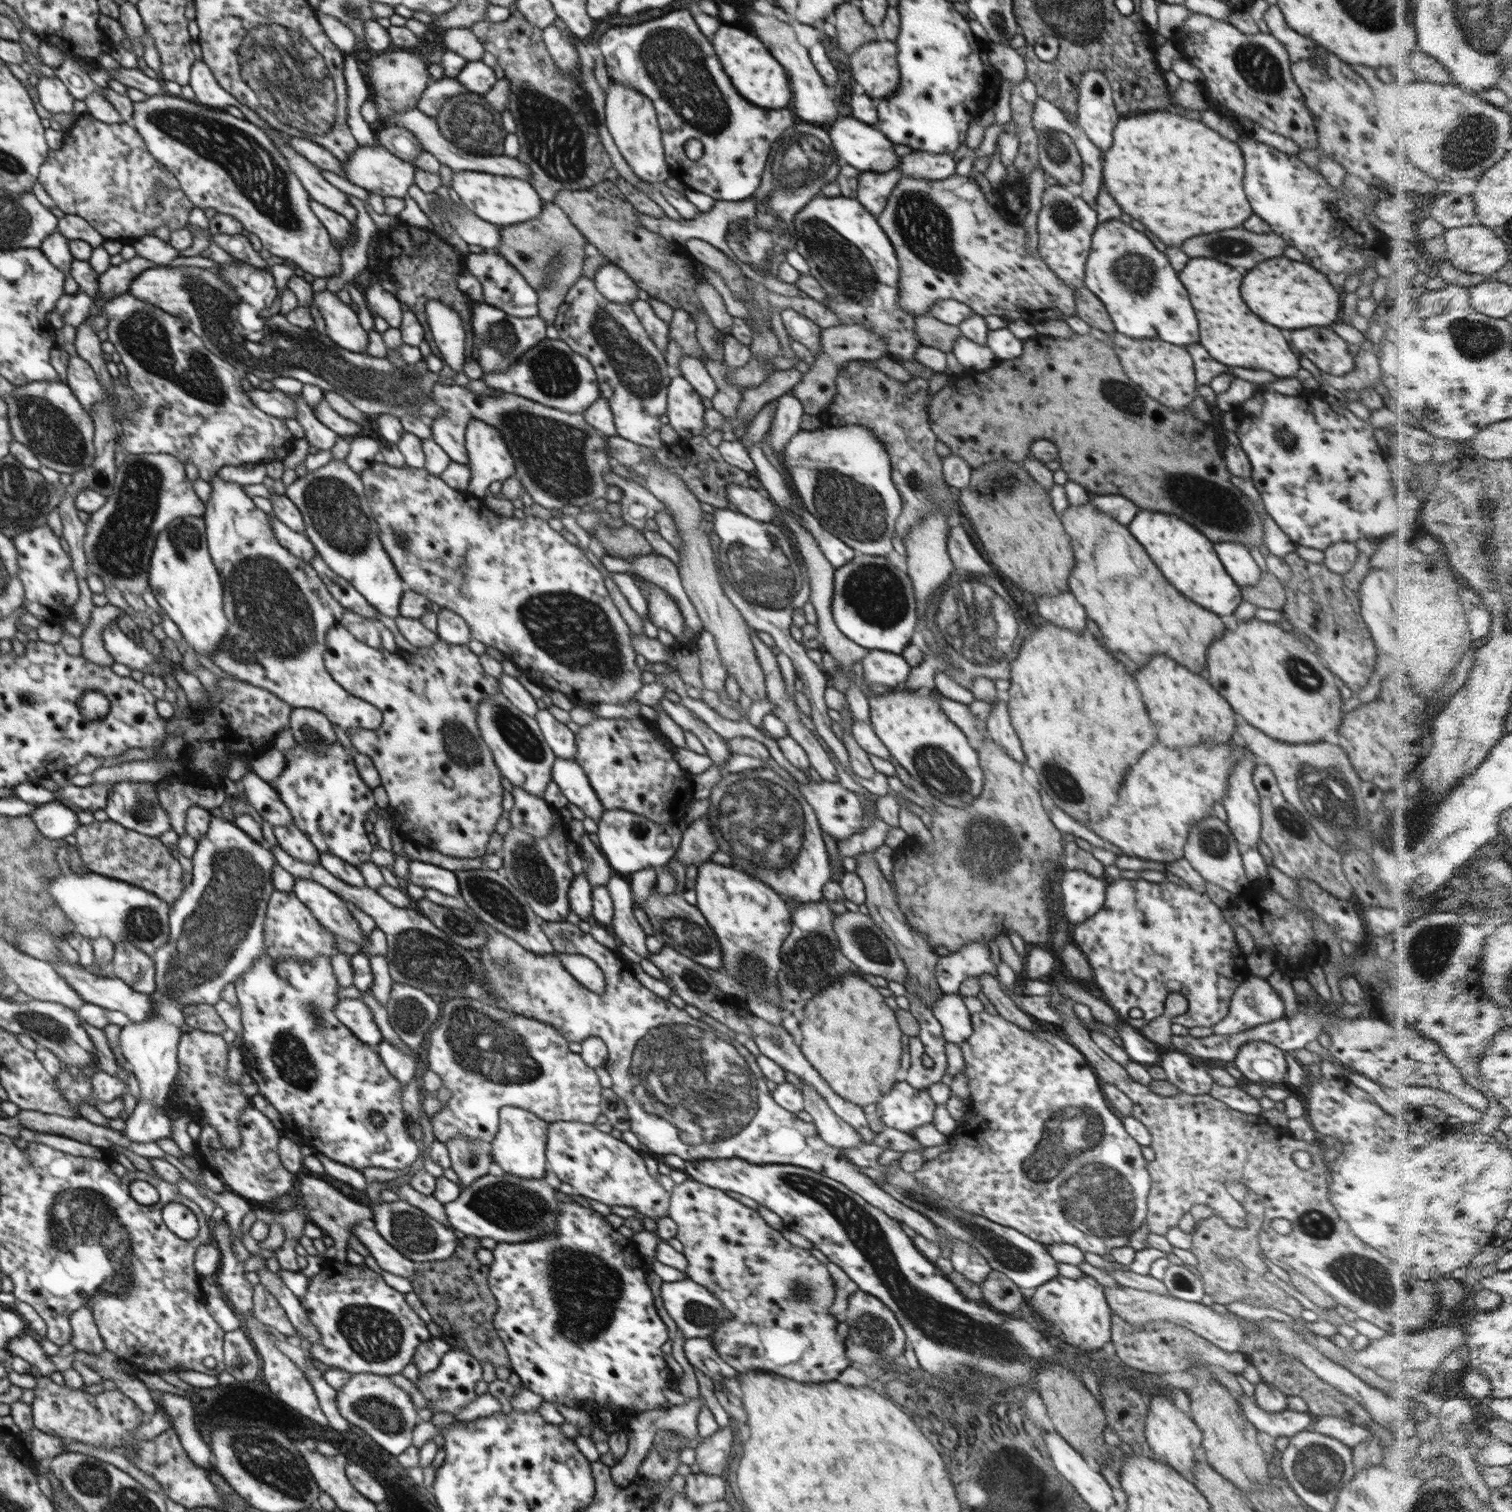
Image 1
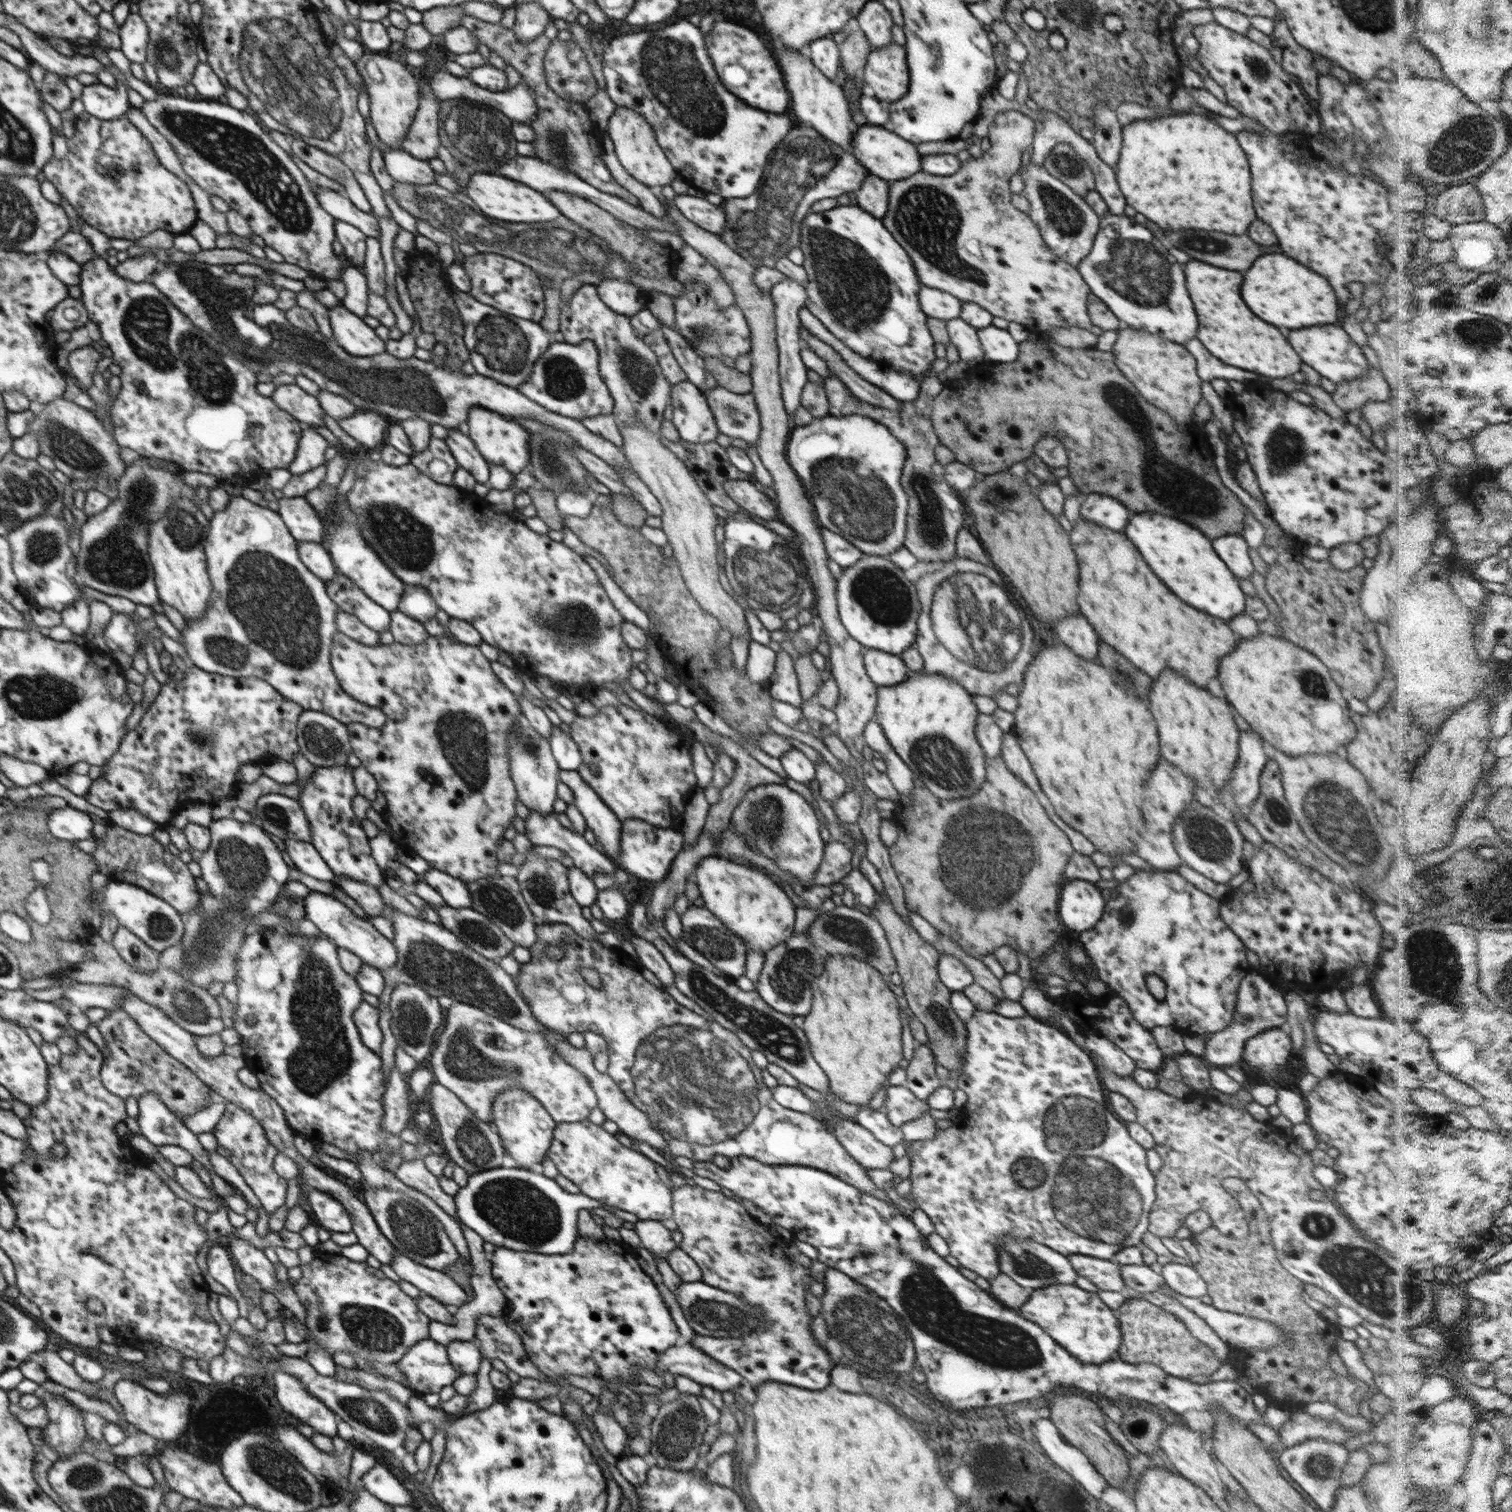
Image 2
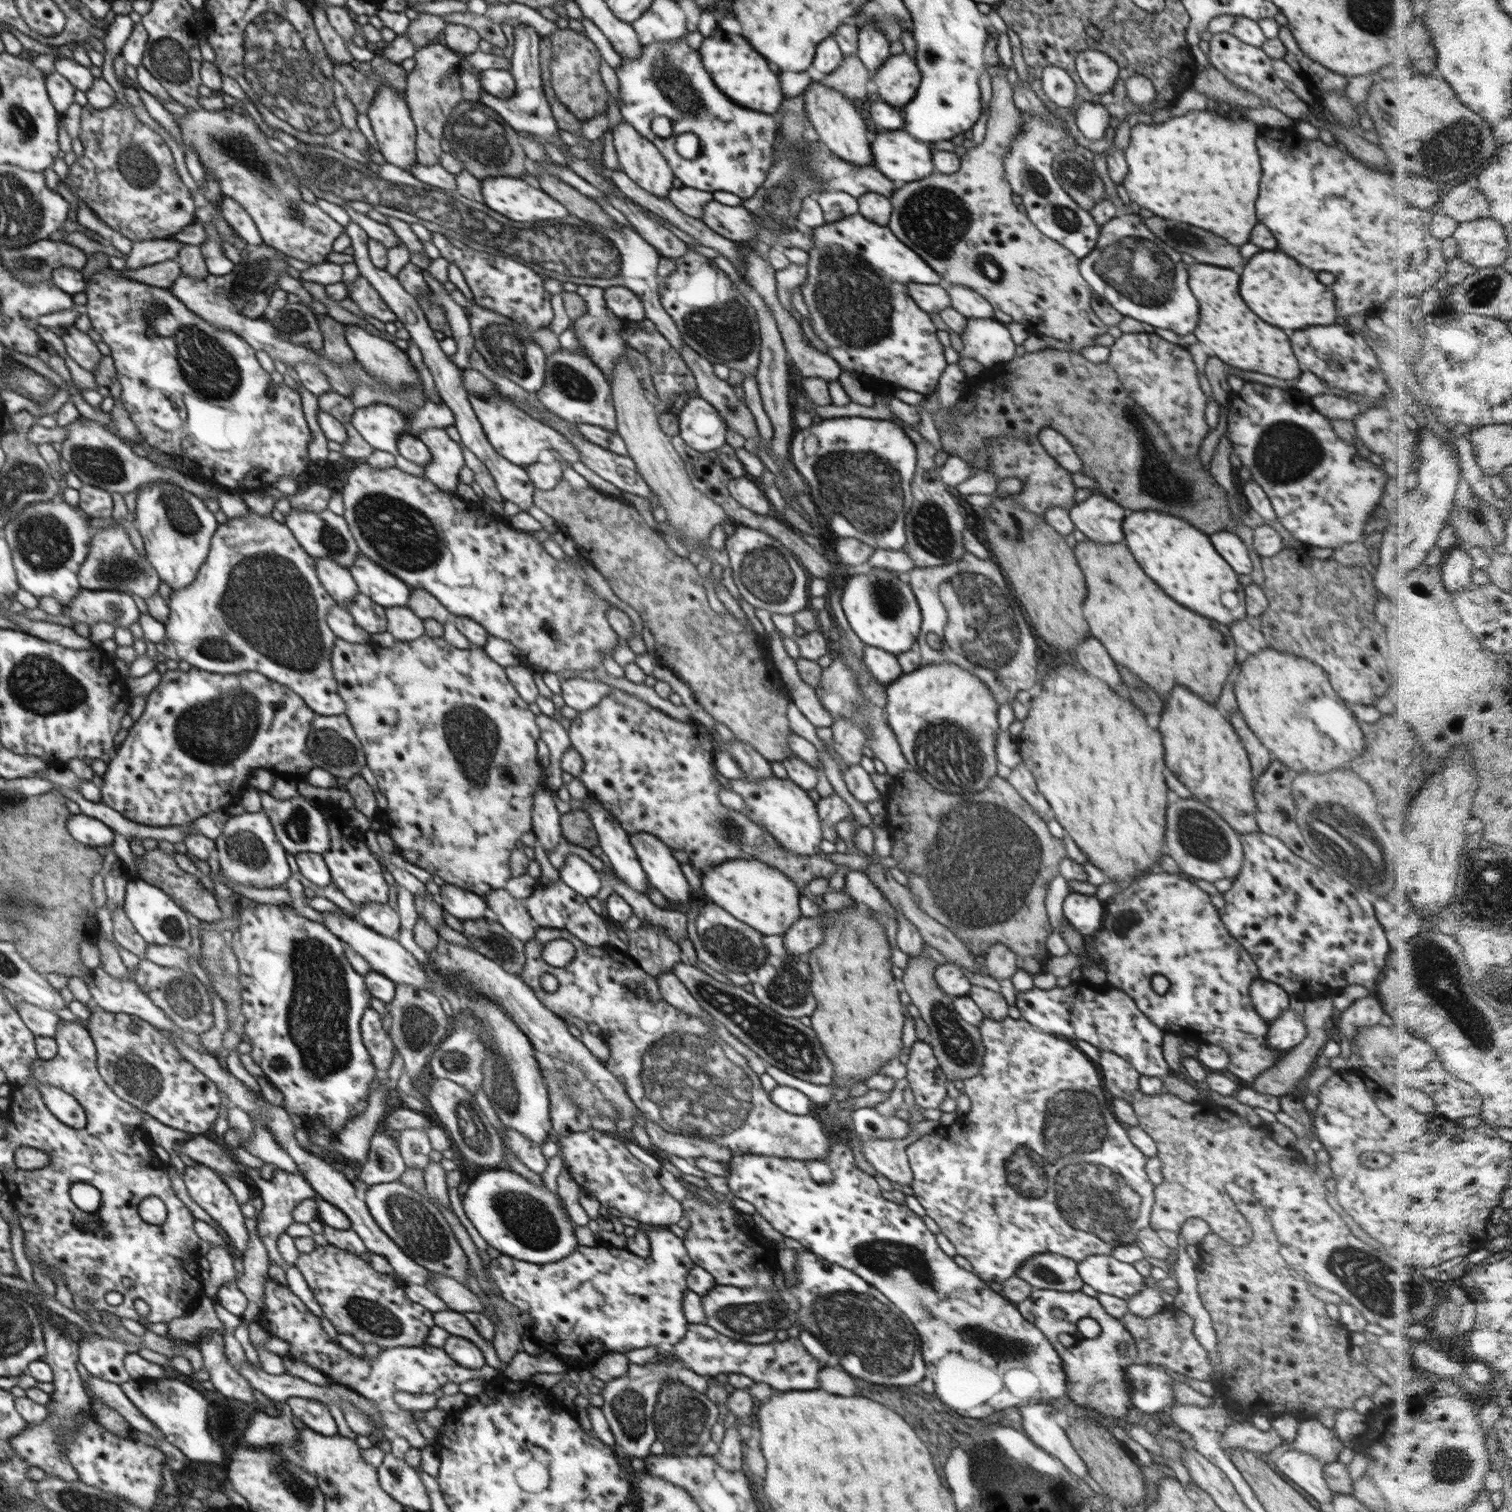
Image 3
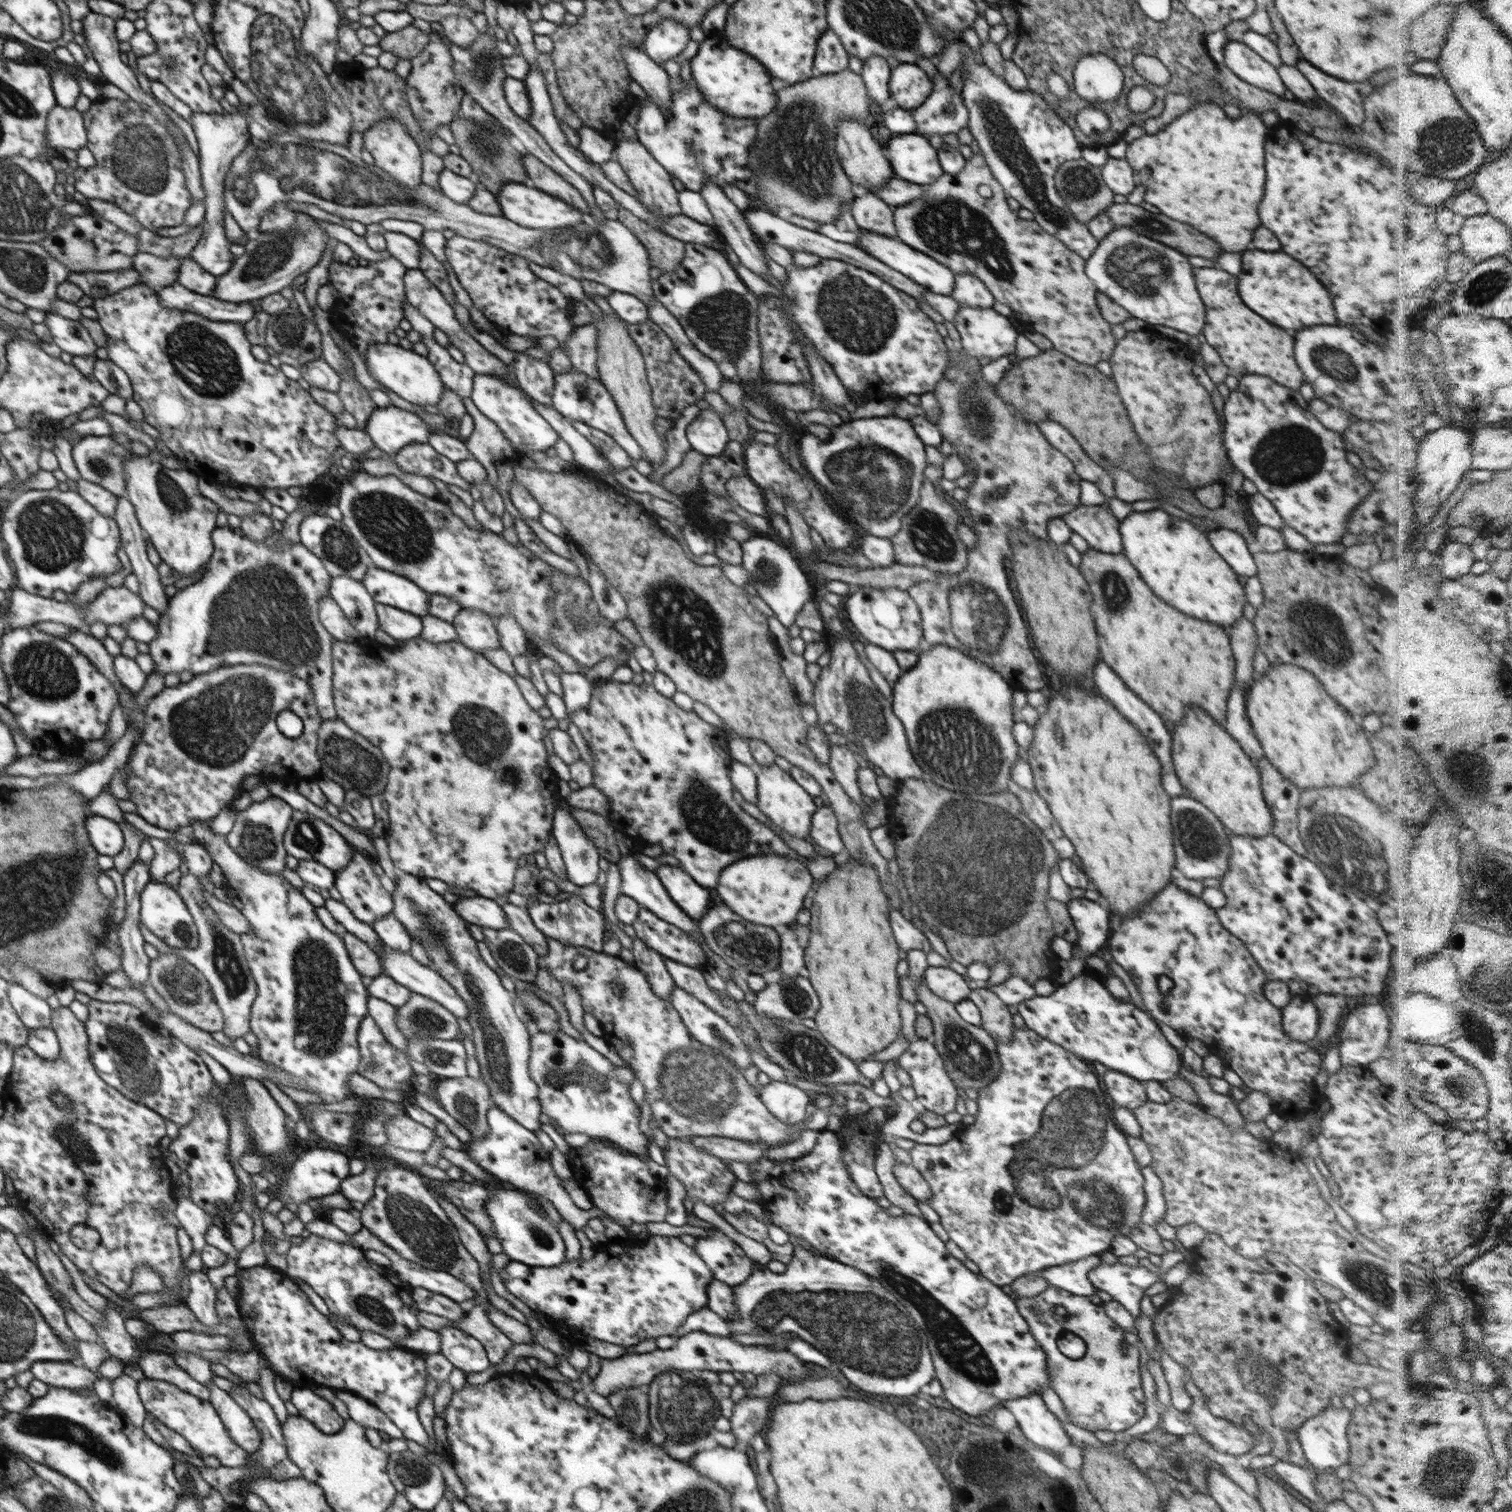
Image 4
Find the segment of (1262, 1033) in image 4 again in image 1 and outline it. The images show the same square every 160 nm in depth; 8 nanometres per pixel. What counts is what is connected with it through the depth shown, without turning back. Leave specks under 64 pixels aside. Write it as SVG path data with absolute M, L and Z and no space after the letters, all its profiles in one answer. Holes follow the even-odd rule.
M1119 878L1107 885L1105 893L1105 903L1103 904L1103 907L1098 910L1094 916L1088 918L1088 920L1072 926L1073 931L1070 934L1070 940L1073 944L1076 944L1085 955L1086 960L1089 962L1089 965L1093 970L1094 982L1096 982L1098 988L1102 990L1106 1002L1108 1002L1112 1009L1115 1010L1119 1019L1126 1022L1126 1024L1130 1024L1134 1029L1142 1029L1146 1024L1150 1023L1150 1021L1154 1021L1158 1016L1164 1015L1164 1002L1166 996L1168 996L1168 993L1170 992L1181 993L1189 1002L1188 1011L1181 1016L1172 1018L1173 1024L1180 1024L1187 1029L1196 1027L1214 1027L1218 1022L1221 1022L1226 1018L1226 1015L1228 1015L1228 1012L1230 1011L1231 998L1234 991L1238 988L1238 985L1241 982L1244 982L1252 974L1247 965L1246 956L1236 943L1236 937L1234 937L1232 927L1230 927L1230 924L1222 915L1222 909L1218 907L1204 891L1196 890L1191 887L1184 888L1168 880L1156 883L1142 878Z

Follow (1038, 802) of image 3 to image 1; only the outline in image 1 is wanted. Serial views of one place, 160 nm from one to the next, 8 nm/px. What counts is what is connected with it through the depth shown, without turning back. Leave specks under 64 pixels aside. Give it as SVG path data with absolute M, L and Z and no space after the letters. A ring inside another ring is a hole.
M998 698L990 703L993 704L993 709L991 716L985 721L990 738L1014 760L1027 762L1017 732L1012 726L1007 703Z

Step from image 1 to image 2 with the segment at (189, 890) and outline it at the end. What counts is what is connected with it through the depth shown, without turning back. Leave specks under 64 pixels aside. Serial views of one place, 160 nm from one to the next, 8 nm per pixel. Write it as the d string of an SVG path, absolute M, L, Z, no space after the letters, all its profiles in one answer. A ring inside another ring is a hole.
M222 818L213 821L209 826L211 843L206 851L197 854L196 860L201 866L201 878L208 885L210 894L201 895L201 904L194 912L188 912L188 923L185 924L185 933L181 942L185 949L185 969L176 970L179 975L188 979L190 984L208 990L214 980L230 982L235 980L237 971L237 956L241 950L243 938L246 935L258 932L263 927L253 924L252 918L267 910L268 905L277 900L280 889L288 882L290 867L282 859L282 854L272 838L266 834L263 827L254 822L238 822L232 818ZM147 1093L138 1099L139 1115L137 1122L140 1132L156 1147L170 1145L180 1146L197 1160L207 1170L212 1171L209 1157L204 1154L198 1135L192 1133L184 1125L160 1097L154 1093Z

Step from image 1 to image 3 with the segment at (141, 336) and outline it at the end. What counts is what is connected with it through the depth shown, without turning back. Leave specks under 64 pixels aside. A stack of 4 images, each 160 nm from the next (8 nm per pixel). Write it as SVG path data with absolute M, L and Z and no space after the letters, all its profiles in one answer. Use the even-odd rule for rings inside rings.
M112 267L104 268L92 277L86 279L87 288L85 294L87 303L82 307L86 308L93 329L103 338L103 342L110 347L117 370L117 378L122 388L121 399L124 408L130 413L130 418L136 424L136 428L143 436L142 442L147 442L153 448L171 455L172 458L180 462L184 467L188 467L193 473L203 477L213 475L224 481L228 486L242 486L247 490L260 491L262 484L274 484L281 476L298 478L302 472L307 470L311 463L308 444L313 441L313 434L308 426L300 393L288 386L285 382L274 387L274 394L270 392L272 388L272 376L258 362L255 350L244 342L238 334L232 334L227 328L215 327L212 323L205 321L201 316L193 313L179 298L176 298L169 289L152 286L149 283L134 282L133 279L126 278L120 270Z

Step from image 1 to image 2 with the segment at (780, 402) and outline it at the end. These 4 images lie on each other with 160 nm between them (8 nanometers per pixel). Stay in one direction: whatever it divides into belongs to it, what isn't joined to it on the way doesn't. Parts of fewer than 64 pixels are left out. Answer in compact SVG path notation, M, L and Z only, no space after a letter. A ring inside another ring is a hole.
M786 277L784 280L777 282L770 290L772 300L774 301L775 330L777 335L777 349L779 350L779 377L781 380L781 393L783 403L787 414L792 414L790 422L794 420L794 414L798 406L801 406L801 393L808 382L806 372L808 368L800 359L800 350L802 344L798 336L801 320L799 317L800 308L807 302L807 291L794 279Z

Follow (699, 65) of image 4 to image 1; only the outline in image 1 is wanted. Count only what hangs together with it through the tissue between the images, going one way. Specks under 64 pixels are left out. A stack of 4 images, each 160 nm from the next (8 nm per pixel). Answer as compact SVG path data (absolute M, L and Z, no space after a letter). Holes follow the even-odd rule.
M720 26L718 32L712 38L712 46L722 62L724 72L730 76L730 80L734 82L734 88L752 104L760 106L760 108L786 108L789 100L793 98L792 90L790 90L790 82L786 82L786 72L784 68L774 60L774 57L766 46L760 46L760 40L754 38L752 34L740 30L740 28L732 28L732 26Z

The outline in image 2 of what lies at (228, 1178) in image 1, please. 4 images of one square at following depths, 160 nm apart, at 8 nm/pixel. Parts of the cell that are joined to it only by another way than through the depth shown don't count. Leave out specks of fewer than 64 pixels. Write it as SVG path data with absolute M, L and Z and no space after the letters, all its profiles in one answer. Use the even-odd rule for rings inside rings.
M234 1103L226 1105L225 1111L218 1123L212 1130L217 1140L217 1146L222 1146L230 1152L229 1162L244 1177L246 1184L258 1197L261 1207L270 1216L278 1208L286 1204L286 1190L288 1183L274 1171L274 1160L278 1150L267 1139L266 1133L258 1122L248 1111L244 1112Z

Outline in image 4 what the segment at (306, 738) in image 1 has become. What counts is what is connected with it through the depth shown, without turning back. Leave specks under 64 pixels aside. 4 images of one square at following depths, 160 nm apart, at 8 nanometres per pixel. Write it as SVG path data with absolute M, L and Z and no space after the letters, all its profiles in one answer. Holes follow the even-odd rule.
M339 717L336 720L323 720L318 731L318 738L317 751L321 760L320 775L335 779L346 790L361 787L369 796L384 793L391 768L377 746L361 734L354 732Z

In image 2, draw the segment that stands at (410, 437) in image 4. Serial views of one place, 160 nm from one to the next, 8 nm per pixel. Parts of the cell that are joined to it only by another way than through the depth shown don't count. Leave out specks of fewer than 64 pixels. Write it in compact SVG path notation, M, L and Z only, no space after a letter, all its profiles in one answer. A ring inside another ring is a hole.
M357 410L352 416L338 420L338 424L363 448L372 451L384 442L391 421L374 411Z

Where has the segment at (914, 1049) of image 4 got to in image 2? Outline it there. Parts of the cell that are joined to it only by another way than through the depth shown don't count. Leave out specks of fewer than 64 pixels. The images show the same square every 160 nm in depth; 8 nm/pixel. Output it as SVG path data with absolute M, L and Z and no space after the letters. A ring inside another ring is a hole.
M917 1044L912 1060L906 1068L908 1080L904 1087L908 1088L916 1098L928 1100L941 1085L941 1080L934 1070L935 1057L927 1045Z

